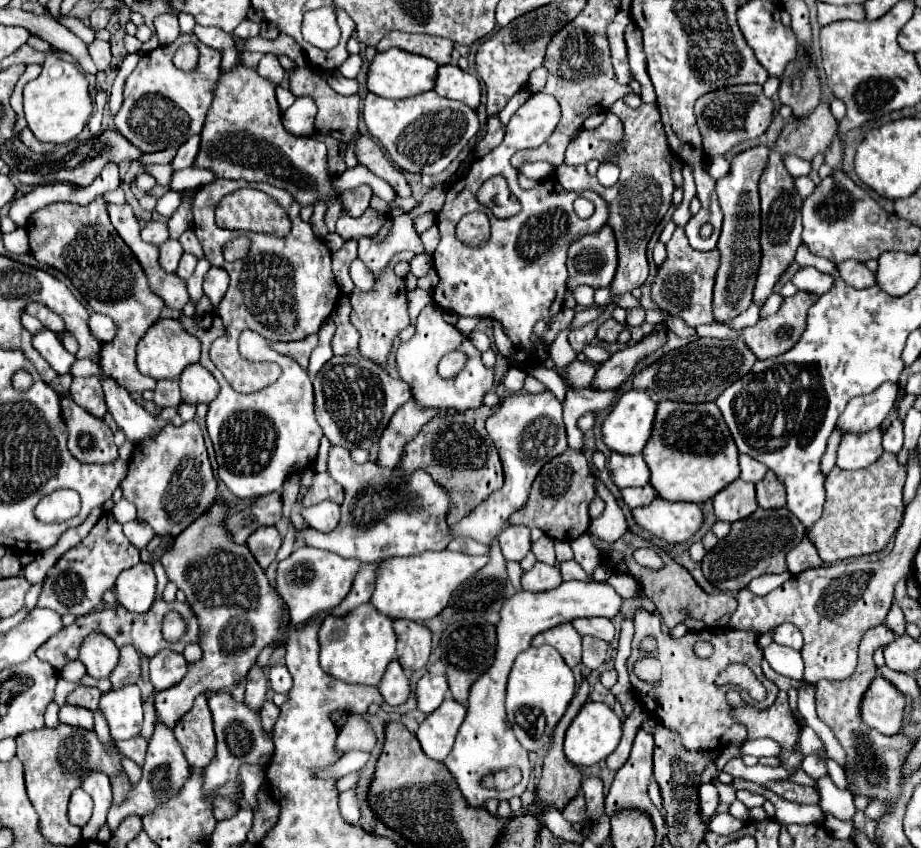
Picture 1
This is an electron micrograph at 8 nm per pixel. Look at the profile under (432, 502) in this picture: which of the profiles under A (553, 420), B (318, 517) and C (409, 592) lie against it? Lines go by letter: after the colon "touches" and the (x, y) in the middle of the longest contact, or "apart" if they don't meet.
A: touches (449, 533)
B: touches (330, 530)
C: touches (414, 554)

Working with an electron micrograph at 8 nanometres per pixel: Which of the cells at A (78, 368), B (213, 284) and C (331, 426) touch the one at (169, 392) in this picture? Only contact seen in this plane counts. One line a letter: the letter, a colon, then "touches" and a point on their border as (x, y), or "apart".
A: apart
B: apart
C: apart

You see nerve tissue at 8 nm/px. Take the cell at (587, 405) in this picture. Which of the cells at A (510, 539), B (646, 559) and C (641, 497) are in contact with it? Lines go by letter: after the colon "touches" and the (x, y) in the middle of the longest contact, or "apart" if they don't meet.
A: apart
B: apart
C: apart

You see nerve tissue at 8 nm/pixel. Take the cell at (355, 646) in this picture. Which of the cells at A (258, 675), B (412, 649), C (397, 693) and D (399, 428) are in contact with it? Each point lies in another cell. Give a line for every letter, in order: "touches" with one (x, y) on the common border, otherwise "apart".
A: apart
B: touches (396, 638)
C: touches (385, 671)
D: apart

